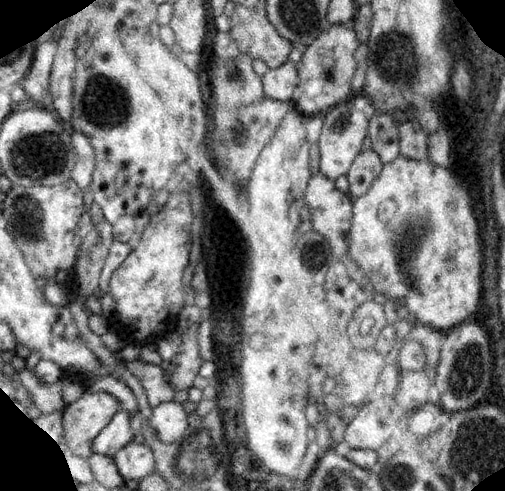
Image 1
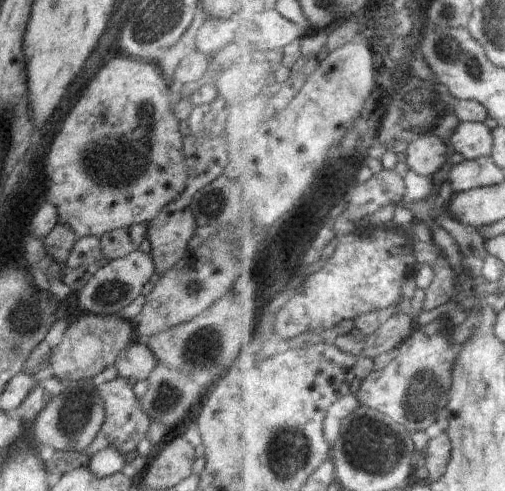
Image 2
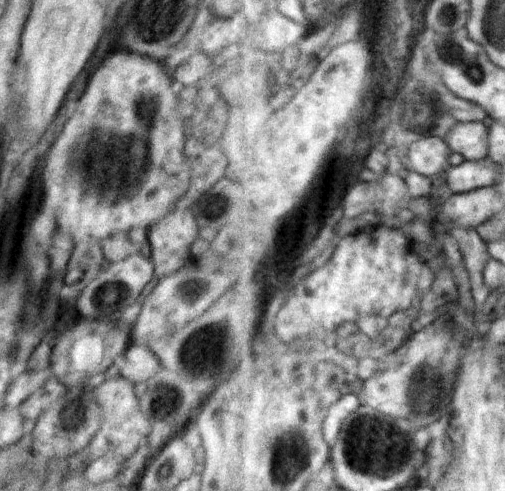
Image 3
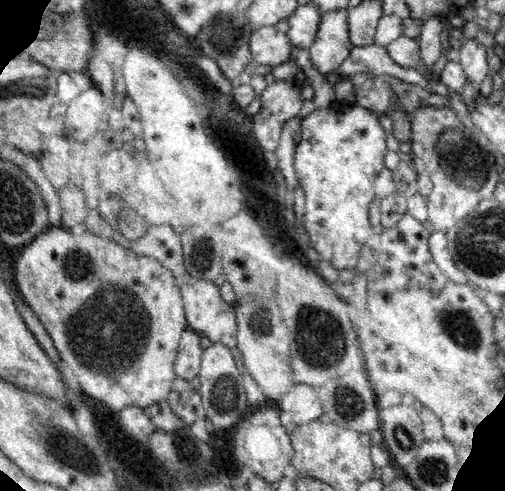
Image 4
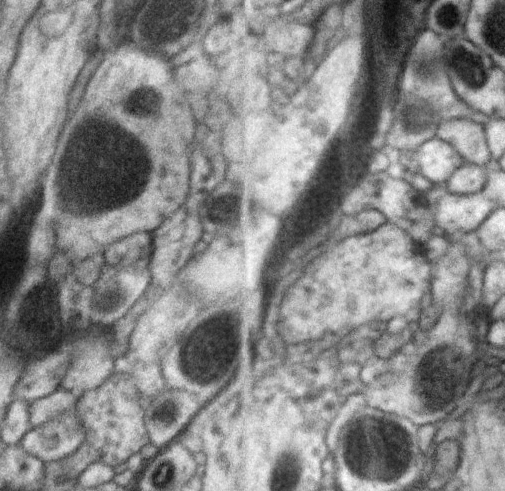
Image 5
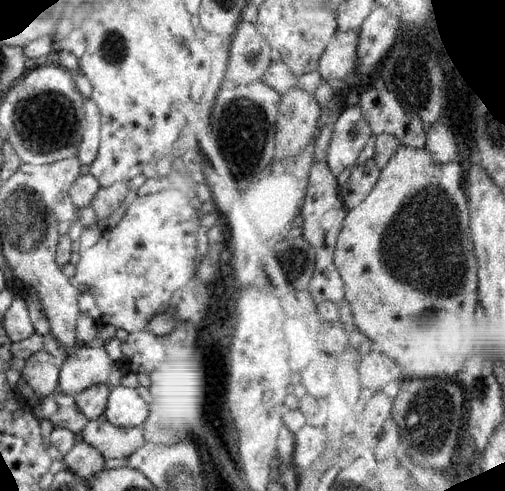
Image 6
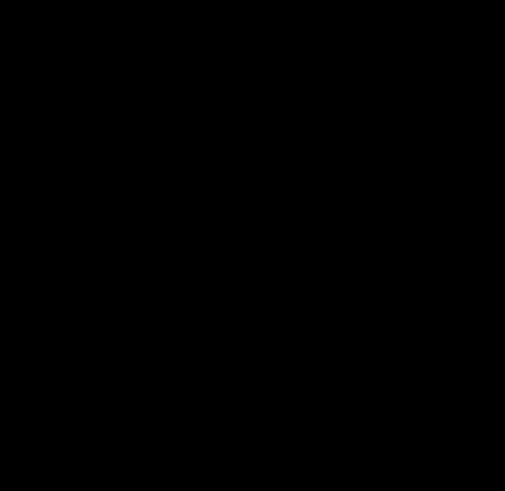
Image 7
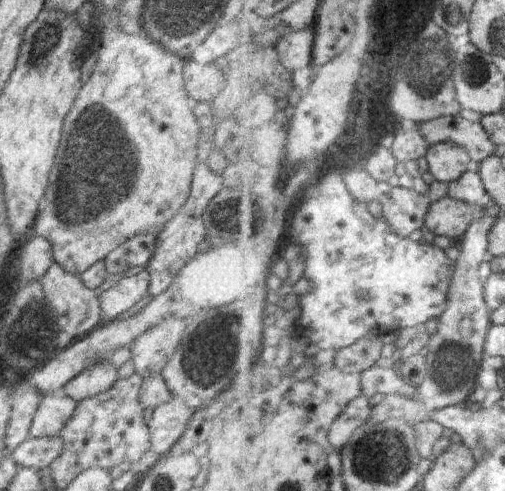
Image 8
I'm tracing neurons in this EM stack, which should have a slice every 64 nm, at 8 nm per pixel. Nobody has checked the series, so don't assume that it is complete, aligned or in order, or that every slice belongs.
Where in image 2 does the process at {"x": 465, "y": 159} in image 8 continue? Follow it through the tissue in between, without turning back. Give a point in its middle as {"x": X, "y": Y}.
{"x": 427, "y": 156}

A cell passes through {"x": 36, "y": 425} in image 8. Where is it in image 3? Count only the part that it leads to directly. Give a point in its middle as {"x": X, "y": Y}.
{"x": 33, "y": 410}

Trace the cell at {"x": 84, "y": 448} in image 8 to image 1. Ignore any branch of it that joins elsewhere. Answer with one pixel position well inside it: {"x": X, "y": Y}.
{"x": 255, "y": 36}

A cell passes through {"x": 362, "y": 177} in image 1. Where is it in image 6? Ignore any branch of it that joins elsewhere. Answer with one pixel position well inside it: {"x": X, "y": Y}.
{"x": 360, "y": 181}

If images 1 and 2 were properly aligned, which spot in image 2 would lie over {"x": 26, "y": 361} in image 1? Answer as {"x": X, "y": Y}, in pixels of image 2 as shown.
{"x": 504, "y": 286}

